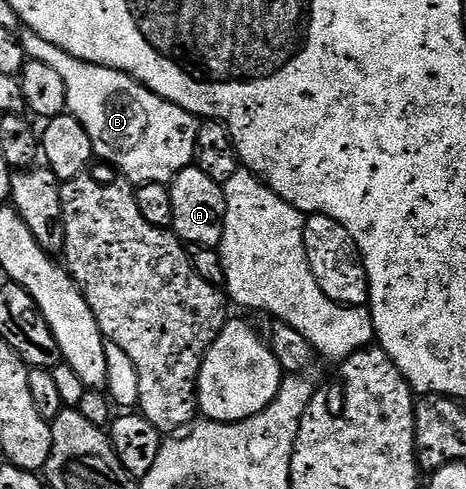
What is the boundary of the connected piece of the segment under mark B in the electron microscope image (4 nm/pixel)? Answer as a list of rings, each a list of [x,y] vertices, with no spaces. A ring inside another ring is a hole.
[[[28,29],[19,35],[23,49],[29,59],[43,61],[51,65],[63,77],[63,85],[67,85],[67,111],[87,129],[87,137],[93,142],[93,154],[98,160],[106,159],[109,163],[121,167],[126,180],[134,185],[143,183],[172,184],[173,178],[184,169],[194,166],[193,154],[197,144],[198,116],[184,111],[179,105],[168,103],[154,91],[148,91],[142,83],[136,81],[122,71],[110,67],[101,67],[98,63],[84,63],[71,53],[59,49],[59,45],[51,45],[51,41],[43,41],[39,33]]]

